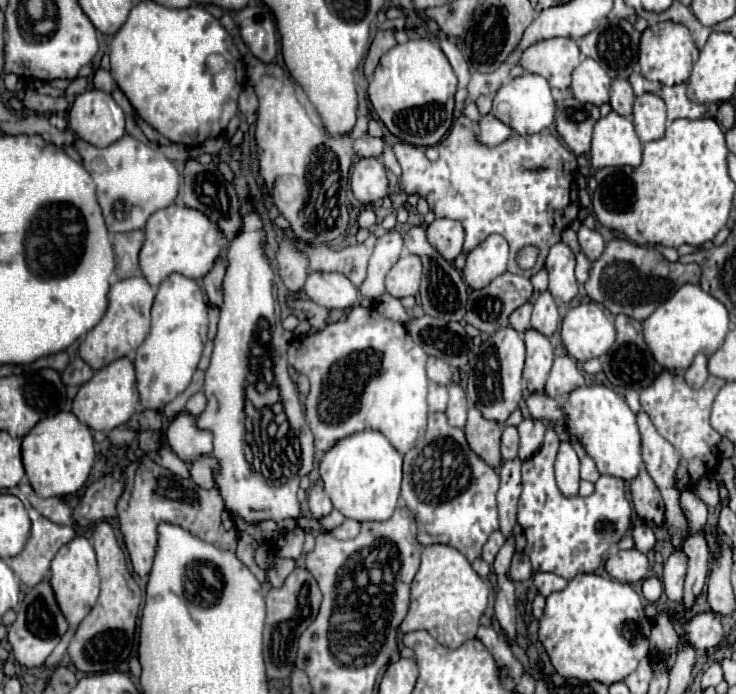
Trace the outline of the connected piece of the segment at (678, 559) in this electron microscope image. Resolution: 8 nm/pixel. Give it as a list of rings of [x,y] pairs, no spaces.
[[[683,550],[673,552],[663,563],[663,586],[666,597],[673,602],[681,601],[685,582],[687,556]]]

